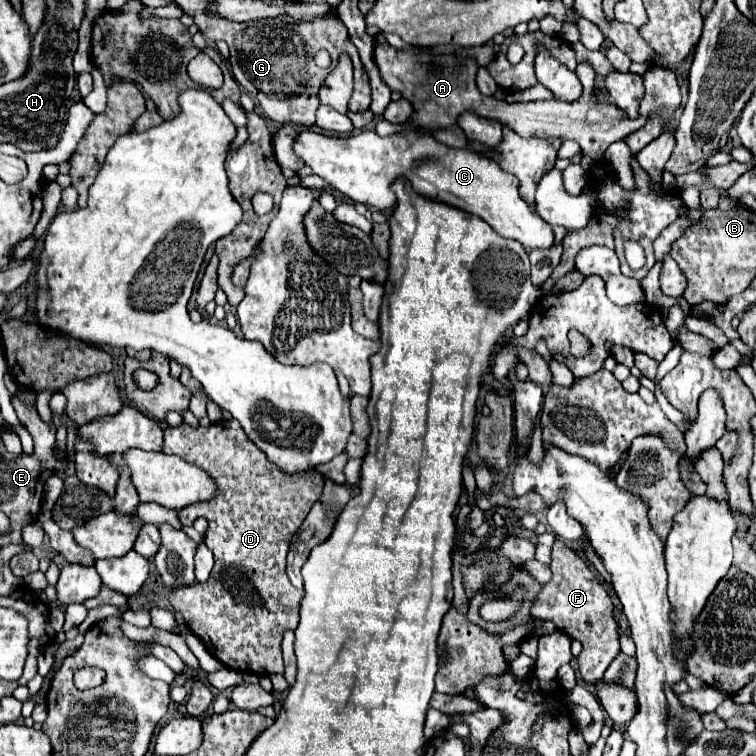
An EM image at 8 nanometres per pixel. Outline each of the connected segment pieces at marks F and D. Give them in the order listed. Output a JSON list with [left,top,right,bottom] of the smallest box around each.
[[532,540,620,684],[164,420,324,674]]

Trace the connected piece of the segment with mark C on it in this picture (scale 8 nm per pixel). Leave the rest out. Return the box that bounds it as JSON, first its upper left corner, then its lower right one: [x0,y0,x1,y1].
[294,130,554,252]

